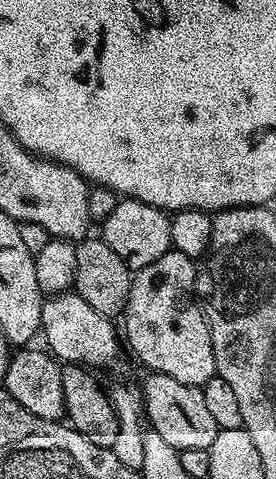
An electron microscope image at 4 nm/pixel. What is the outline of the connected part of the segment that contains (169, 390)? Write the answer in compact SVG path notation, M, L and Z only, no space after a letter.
M147 372L146 378L140 381L140 392L144 406L144 417L149 428L160 435L160 439L170 443L174 449L209 450L212 439L216 439L219 427L216 419L212 419L208 407L204 403L204 395L197 385L180 383L163 373Z

